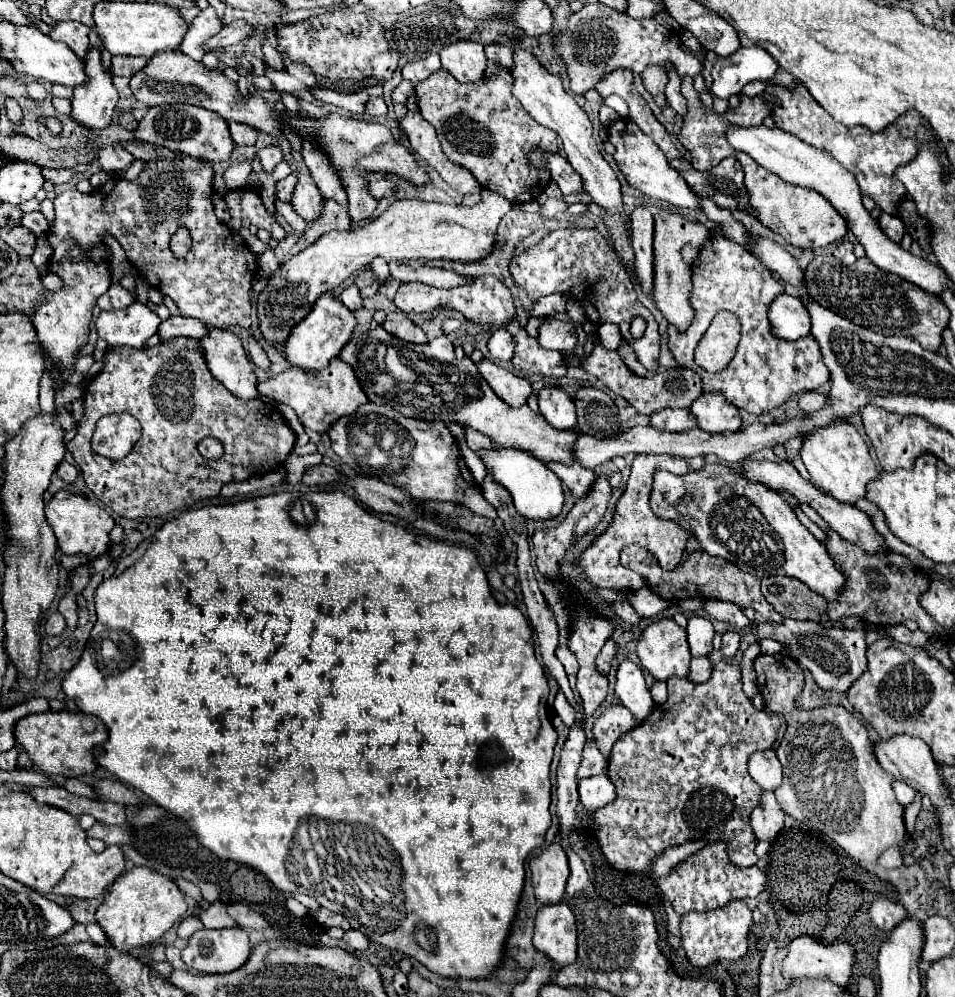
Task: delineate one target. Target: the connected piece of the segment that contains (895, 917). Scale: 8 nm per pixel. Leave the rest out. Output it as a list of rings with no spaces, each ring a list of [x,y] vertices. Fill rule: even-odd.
[[[875,898],[875,902],[871,902],[871,922],[873,926],[879,930],[893,930],[899,922],[903,922],[903,918],[907,918],[907,910],[893,900],[887,898]]]

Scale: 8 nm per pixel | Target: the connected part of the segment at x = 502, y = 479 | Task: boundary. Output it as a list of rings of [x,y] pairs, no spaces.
[[[493,448],[493,450],[479,450],[479,460],[485,466],[487,476],[491,476],[499,486],[503,486],[511,498],[519,514],[531,520],[553,518],[563,508],[563,488],[559,476],[547,468],[539,458],[519,448]]]

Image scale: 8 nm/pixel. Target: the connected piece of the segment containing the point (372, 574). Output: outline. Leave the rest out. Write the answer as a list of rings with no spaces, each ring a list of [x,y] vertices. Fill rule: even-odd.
[[[335,490],[335,492],[279,492],[269,496],[259,496],[251,500],[243,500],[229,506],[203,506],[197,510],[187,510],[175,516],[173,520],[167,520],[151,540],[139,544],[129,556],[121,558],[115,574],[99,584],[95,592],[95,608],[97,608],[97,622],[91,630],[89,642],[83,650],[81,660],[77,666],[67,674],[63,680],[65,694],[75,700],[77,708],[83,714],[99,716],[105,726],[109,728],[109,740],[101,744],[95,752],[95,760],[99,766],[115,774],[125,784],[141,790],[149,798],[153,798],[159,806],[167,808],[175,816],[183,818],[189,828],[197,834],[199,842],[209,848],[213,854],[217,854],[221,860],[235,860],[239,864],[251,866],[259,872],[263,872],[281,892],[301,892],[311,898],[315,898],[321,906],[343,914],[349,918],[351,926],[355,930],[361,930],[369,942],[381,944],[385,948],[403,952],[405,956],[411,956],[425,964],[429,970],[441,974],[441,976],[463,976],[463,978],[481,978],[489,976],[497,964],[503,958],[503,946],[509,934],[509,926],[517,912],[517,902],[521,898],[523,890],[523,878],[525,878],[525,858],[539,848],[545,842],[545,832],[551,826],[551,814],[549,814],[549,802],[551,802],[551,782],[549,782],[549,764],[553,758],[553,746],[541,746],[537,734],[541,728],[539,720],[539,703],[547,700],[550,693],[545,672],[541,664],[535,658],[531,628],[523,616],[523,612],[513,604],[499,604],[487,584],[487,576],[477,562],[477,556],[461,544],[449,544],[431,540],[427,536],[421,536],[421,540],[407,532],[403,526],[385,522],[373,514],[369,514],[365,508],[361,508],[351,496]],[[111,640],[117,648],[117,658],[105,658],[103,656],[103,642]],[[397,908],[405,910],[405,918],[397,922]]]

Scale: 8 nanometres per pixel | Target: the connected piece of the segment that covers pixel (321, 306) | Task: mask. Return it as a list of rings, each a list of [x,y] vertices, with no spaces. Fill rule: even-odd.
[[[327,292],[315,302],[311,314],[303,318],[303,322],[291,332],[291,338],[285,346],[285,356],[293,366],[305,370],[323,370],[335,356],[339,356],[341,348],[351,340],[355,326],[357,320],[353,312],[347,306],[343,306],[343,302],[337,300],[331,292]]]

